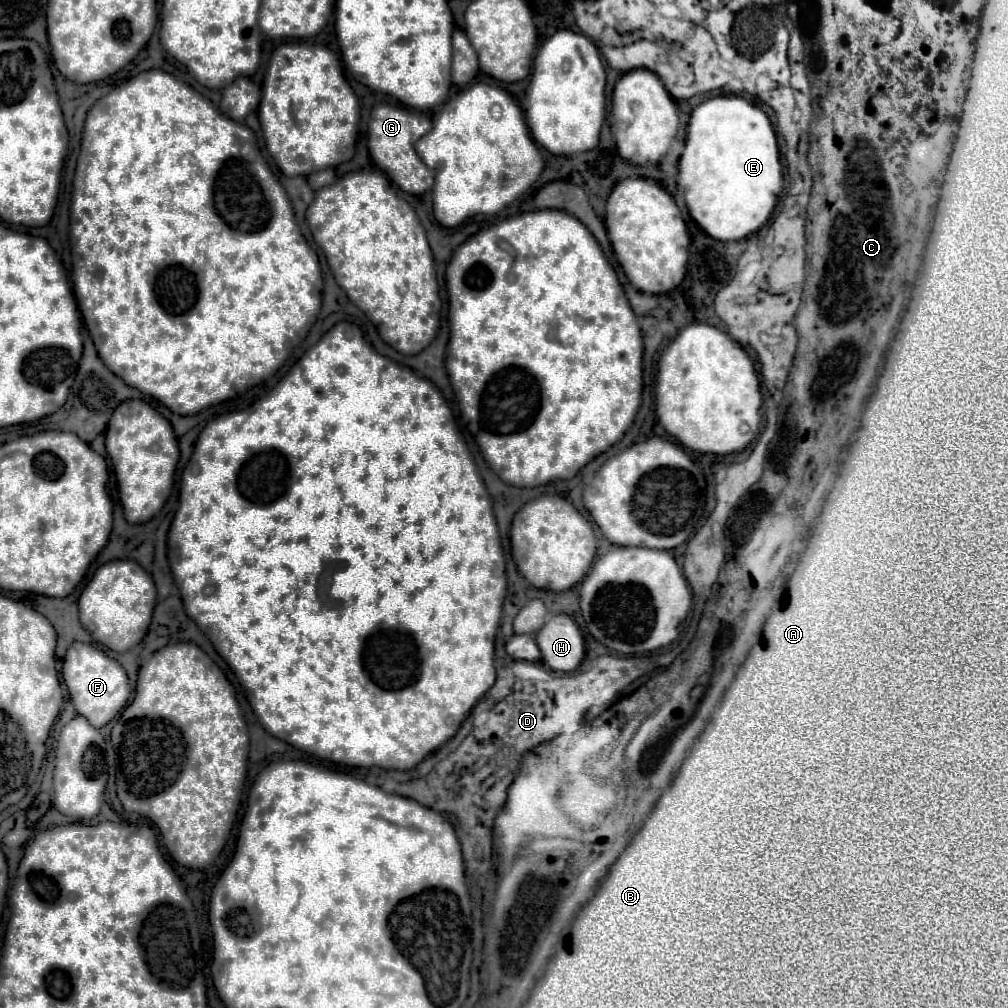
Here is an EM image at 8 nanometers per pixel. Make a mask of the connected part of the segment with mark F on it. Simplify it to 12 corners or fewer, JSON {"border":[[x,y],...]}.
{"border":[[69,645],[61,675],[97,729],[129,701],[125,669],[95,645]]}

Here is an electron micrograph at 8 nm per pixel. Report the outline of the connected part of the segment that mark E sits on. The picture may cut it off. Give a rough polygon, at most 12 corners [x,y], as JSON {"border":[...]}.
{"border":[[737,95],[689,117],[679,185],[719,241],[781,193],[767,115]]}

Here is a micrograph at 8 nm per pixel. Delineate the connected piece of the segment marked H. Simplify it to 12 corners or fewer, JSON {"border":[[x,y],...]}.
{"border":[[569,615],[551,617],[535,633],[541,661],[573,671],[585,655]]}

